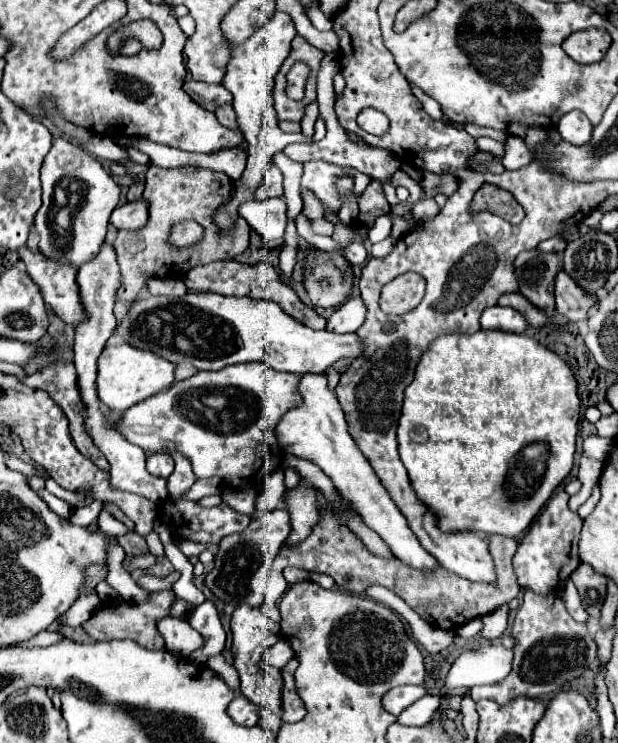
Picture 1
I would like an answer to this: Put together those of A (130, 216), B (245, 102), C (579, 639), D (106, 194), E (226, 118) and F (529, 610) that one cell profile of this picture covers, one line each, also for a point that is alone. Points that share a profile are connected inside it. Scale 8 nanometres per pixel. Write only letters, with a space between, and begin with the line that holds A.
A
B
C F
D
E

